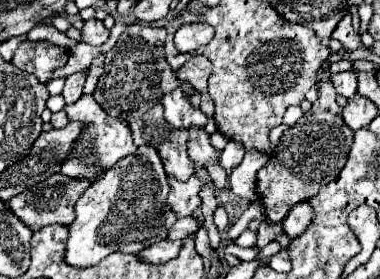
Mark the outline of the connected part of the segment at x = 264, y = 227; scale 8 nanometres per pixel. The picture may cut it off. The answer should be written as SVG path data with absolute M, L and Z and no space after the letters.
M264 220L262 224L260 224L260 230L258 230L258 242L256 242L256 246L258 248L264 248L268 242L272 242L274 240L274 236L276 234L280 234L282 232L282 224L268 224L268 220Z

